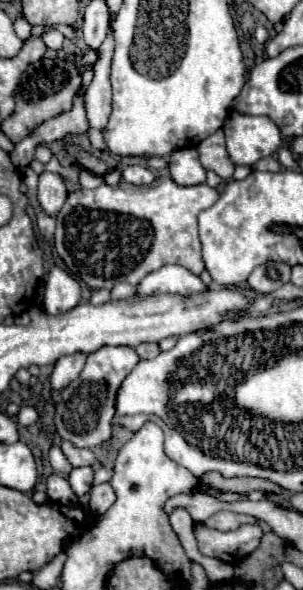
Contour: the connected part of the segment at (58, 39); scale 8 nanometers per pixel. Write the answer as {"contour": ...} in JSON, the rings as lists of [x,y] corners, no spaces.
{"contour":[[[52,30],[52,32],[46,32],[44,36],[42,36],[42,40],[44,40],[44,44],[48,46],[48,48],[52,48],[52,50],[62,50],[62,42],[64,42],[64,36],[60,34],[60,32],[56,32],[56,30]]]}

